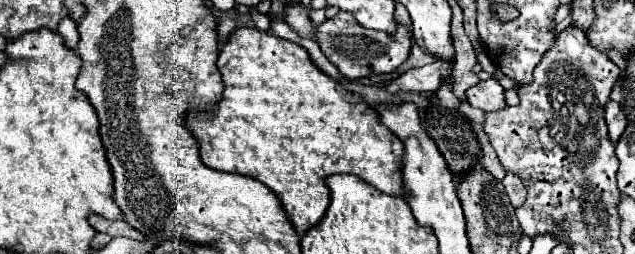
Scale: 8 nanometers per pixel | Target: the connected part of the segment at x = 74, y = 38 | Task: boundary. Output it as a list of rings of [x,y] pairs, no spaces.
[[[64,17],[64,19],[60,21],[58,33],[62,33],[64,43],[66,43],[72,51],[76,51],[76,47],[78,47],[78,29],[76,29],[76,23],[74,23],[70,17]]]

